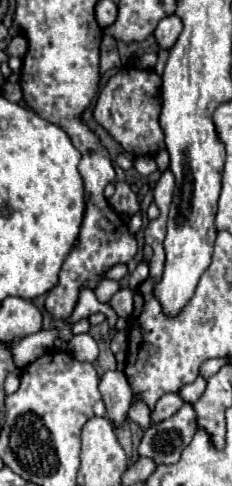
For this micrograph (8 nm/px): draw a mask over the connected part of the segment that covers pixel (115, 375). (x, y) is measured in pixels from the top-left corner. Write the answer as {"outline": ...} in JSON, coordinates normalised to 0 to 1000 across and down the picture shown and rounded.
{"outline":[[[466,761],[431,778],[431,807],[457,831],[457,860],[483,868],[491,881],[517,881],[543,864],[560,827],[569,827],[569,798],[517,761]]]}

